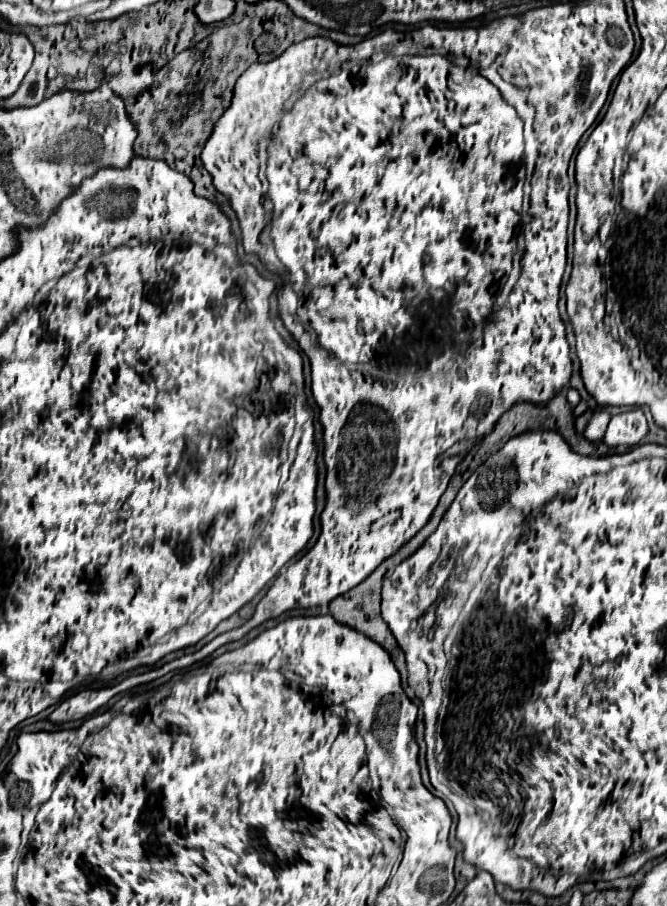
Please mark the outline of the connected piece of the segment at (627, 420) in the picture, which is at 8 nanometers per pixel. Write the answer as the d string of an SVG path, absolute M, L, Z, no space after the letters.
M634 409L612 417L608 431L604 435L604 443L608 447L618 447L618 445L634 447L646 433L648 433L648 423L644 413L640 409Z

